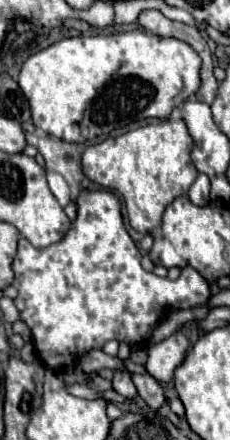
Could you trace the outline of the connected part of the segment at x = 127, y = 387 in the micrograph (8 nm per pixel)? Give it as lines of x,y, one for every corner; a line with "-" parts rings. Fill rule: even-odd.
117,371
115,377
113,377
113,389
115,389
119,395
123,395
125,399
135,399
135,397
137,397
137,389
135,389
129,373

